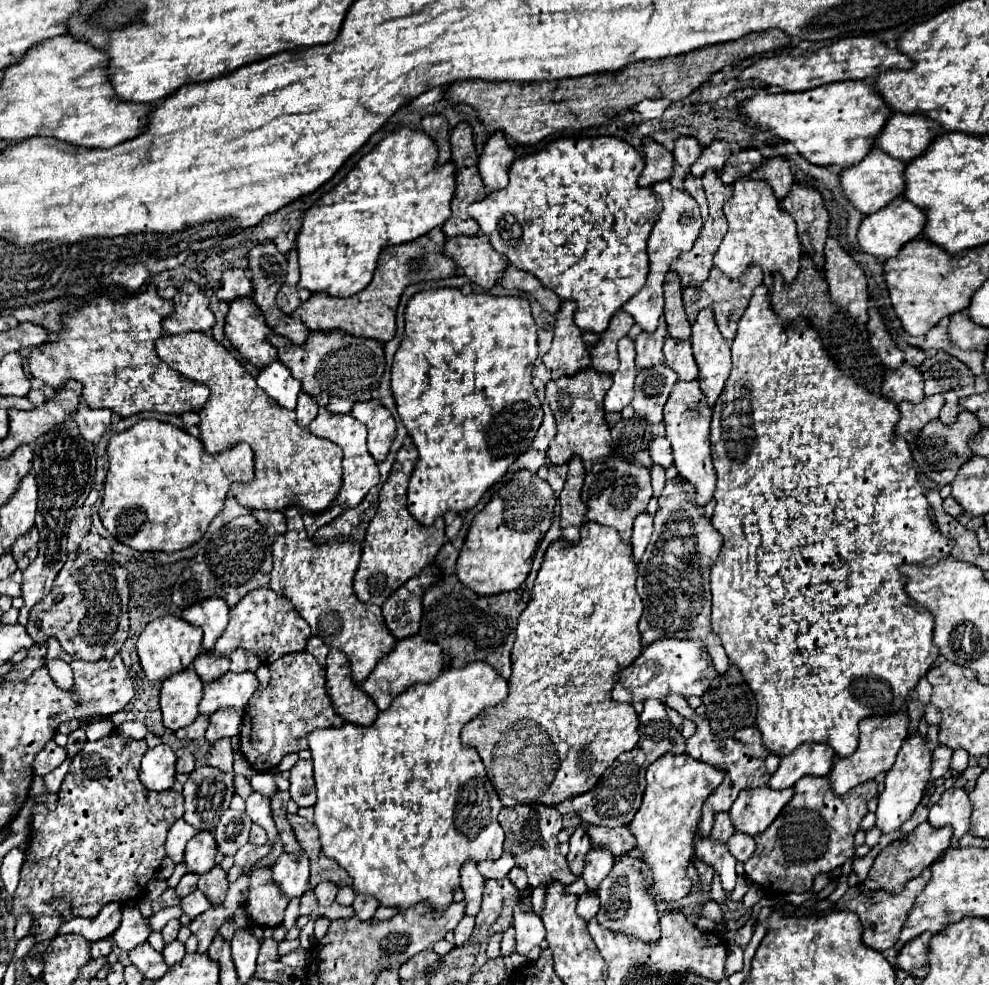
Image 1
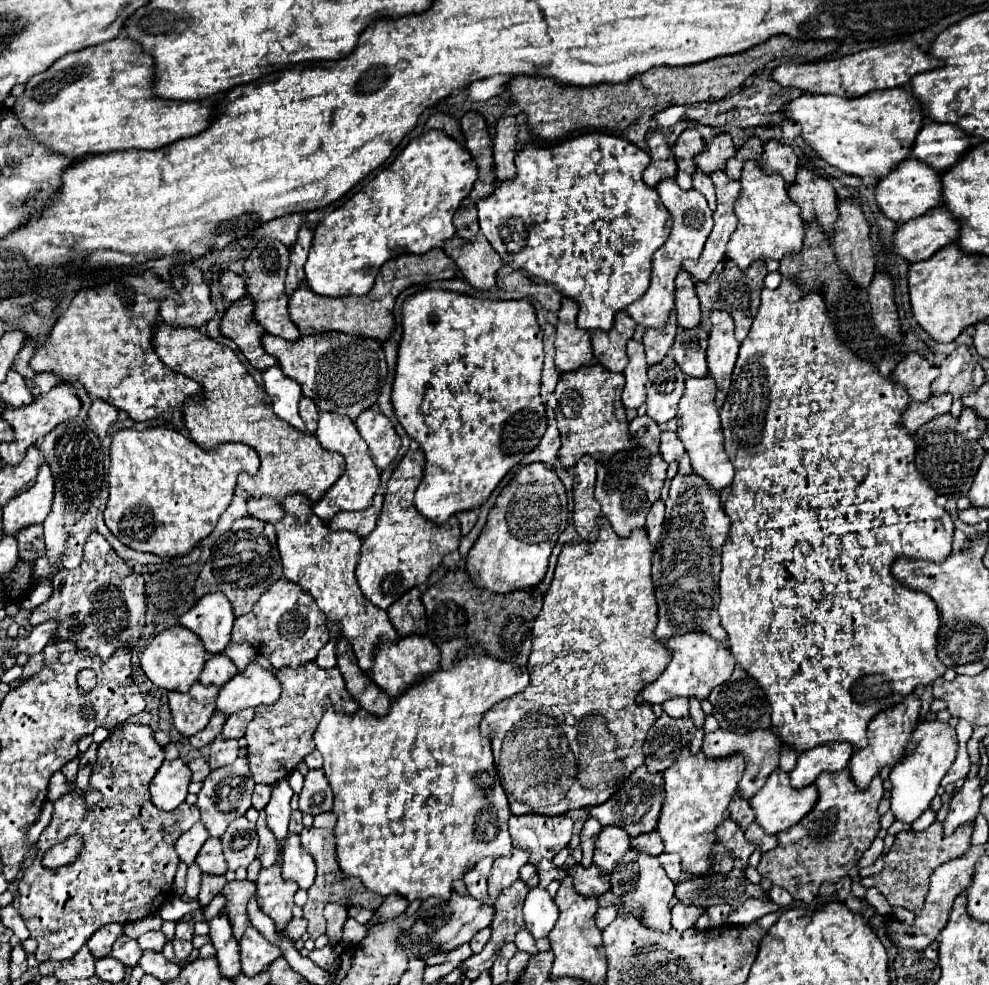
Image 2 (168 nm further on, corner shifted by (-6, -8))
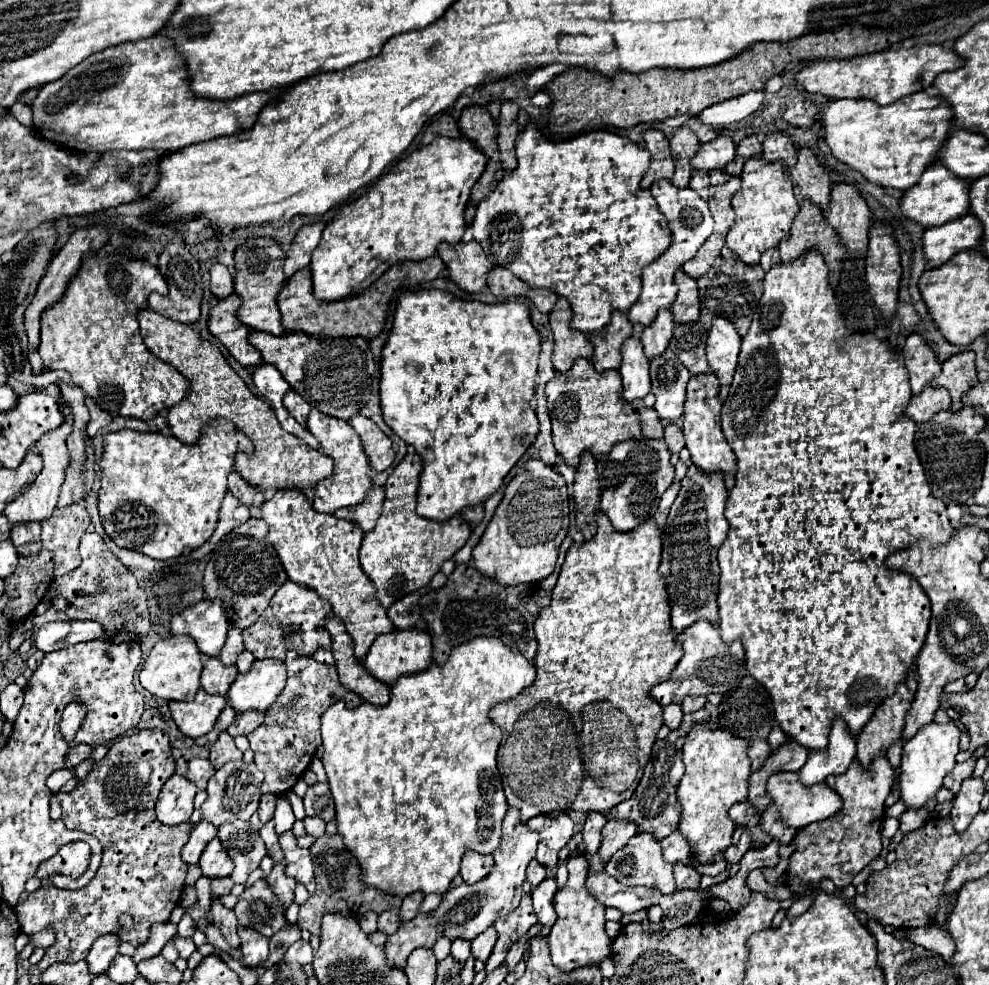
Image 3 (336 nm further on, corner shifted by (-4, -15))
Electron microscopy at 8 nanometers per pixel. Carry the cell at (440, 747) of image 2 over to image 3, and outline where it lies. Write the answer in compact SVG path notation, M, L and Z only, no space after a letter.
M480 636L476 640L468 640L468 644L460 644L460 648L452 650L452 656L448 658L448 664L432 664L428 670L412 674L412 676L400 676L390 686L390 702L386 706L372 706L368 702L362 702L358 708L348 710L344 706L344 700L332 704L324 716L322 716L322 762L328 774L330 792L336 804L336 822L338 822L338 834L344 838L344 844L348 852L358 860L360 866L360 880L380 892L394 894L394 896L408 896L412 892L422 894L444 894L448 892L452 878L460 872L460 860L468 850L480 852L482 856L492 854L502 838L502 820L506 816L508 804L502 790L502 780L496 768L496 752L502 740L502 730L492 724L488 718L488 712L506 700L512 700L516 694L520 694L524 688L528 688L534 682L536 668L532 662L528 662L518 652L512 652L510 648L504 648L500 638L486 638Z

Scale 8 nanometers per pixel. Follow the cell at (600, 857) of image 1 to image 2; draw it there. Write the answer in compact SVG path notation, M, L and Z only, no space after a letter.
M606 825L602 827L602 833L596 841L596 851L594 851L594 865L600 867L604 875L612 873L616 861L630 849L630 835L622 833L616 825Z

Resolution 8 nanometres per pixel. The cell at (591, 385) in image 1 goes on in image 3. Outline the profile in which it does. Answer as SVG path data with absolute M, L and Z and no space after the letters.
M580 358L574 366L546 384L548 414L552 420L552 438L556 452L572 468L578 466L580 454L590 452L594 456L608 454L614 444L640 438L640 424L634 408L620 396L622 380L618 370L594 370L592 362Z

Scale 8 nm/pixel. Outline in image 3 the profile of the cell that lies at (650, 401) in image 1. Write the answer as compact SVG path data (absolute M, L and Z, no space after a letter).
M666 350L664 356L650 360L650 378L652 392L656 396L654 410L664 424L674 424L684 414L682 406L686 400L686 384L690 380L688 370L680 364L674 352Z

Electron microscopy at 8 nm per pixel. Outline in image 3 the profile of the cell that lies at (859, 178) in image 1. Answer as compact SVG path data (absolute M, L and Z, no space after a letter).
M932 164L920 176L920 182L908 188L900 198L900 212L908 220L930 228L954 220L956 216L964 216L968 212L968 182L948 172L942 164Z

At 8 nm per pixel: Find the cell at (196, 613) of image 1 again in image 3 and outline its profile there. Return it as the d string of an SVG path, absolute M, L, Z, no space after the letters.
M202 600L184 612L176 614L170 622L172 634L188 634L206 656L218 656L230 628L220 600Z

